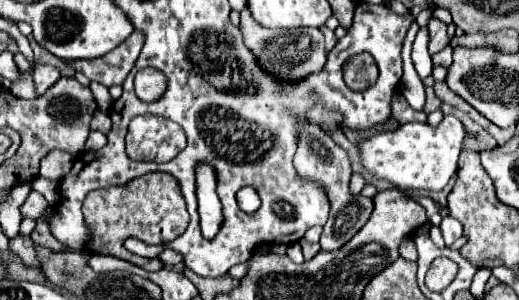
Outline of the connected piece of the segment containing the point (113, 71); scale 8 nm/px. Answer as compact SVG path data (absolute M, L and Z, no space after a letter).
M134 31L124 43L120 43L110 53L98 57L98 59L84 59L84 61L66 61L74 71L84 73L90 81L102 83L104 87L122 85L130 69L134 67L140 49L144 45L144 35L140 31Z

